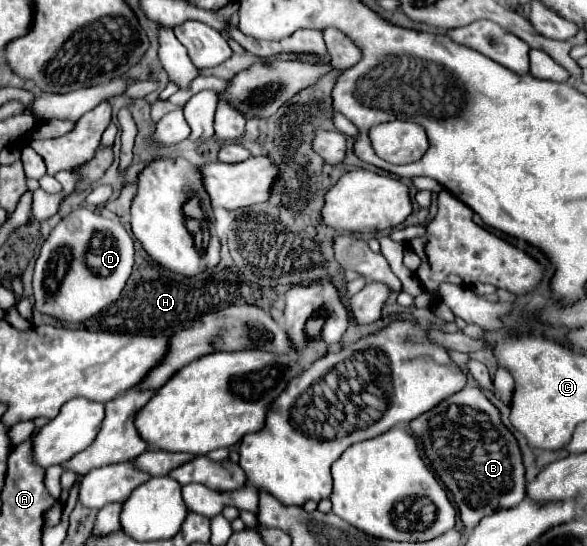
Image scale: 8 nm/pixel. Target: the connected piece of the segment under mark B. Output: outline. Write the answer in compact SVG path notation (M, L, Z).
M466 386L464 390L452 394L432 410L420 414L416 420L412 420L410 430L414 436L422 440L424 454L430 460L434 472L438 478L444 482L444 486L450 490L452 500L458 506L460 520L468 530L472 530L484 516L494 514L496 510L508 510L516 508L522 498L526 496L524 492L524 462L522 462L522 452L520 446L514 438L514 434L502 424L500 410L484 396L480 386Z

